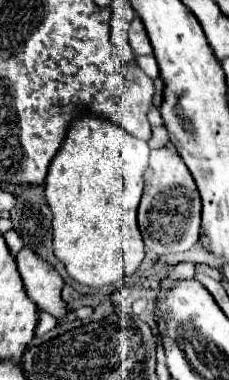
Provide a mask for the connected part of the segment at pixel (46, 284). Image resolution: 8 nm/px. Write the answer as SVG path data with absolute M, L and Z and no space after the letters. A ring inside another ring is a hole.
M22 249L18 253L16 263L28 299L32 299L38 309L48 311L58 321L62 321L68 315L68 307L60 297L60 291L64 287L62 277L28 249Z

